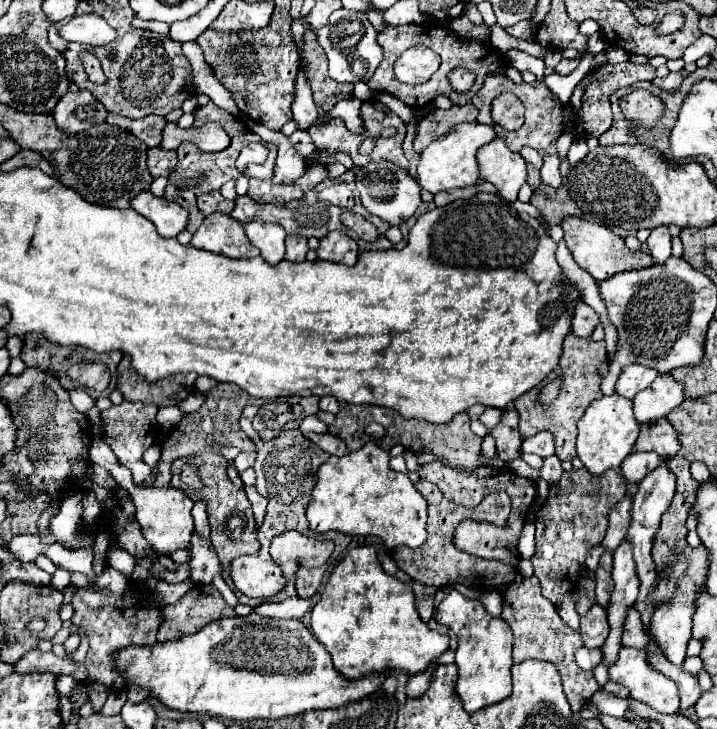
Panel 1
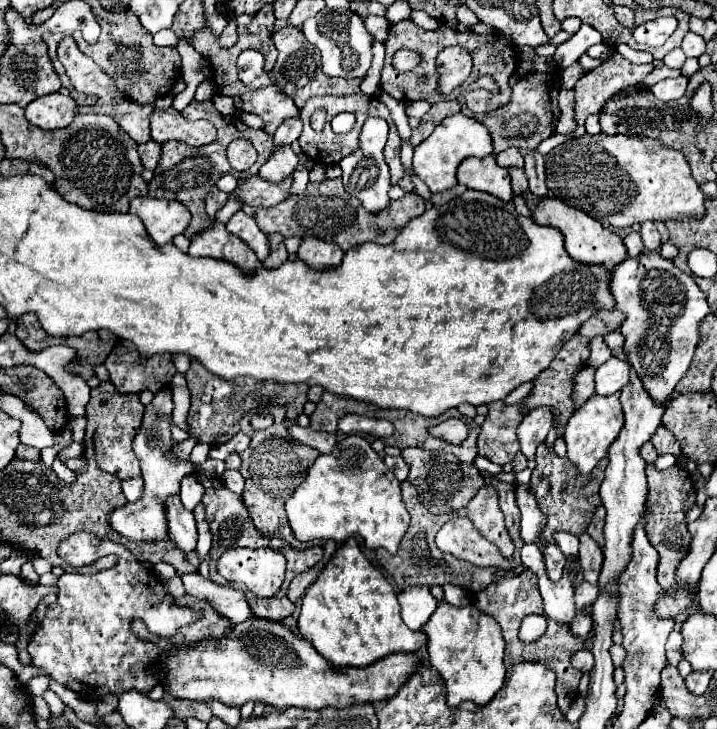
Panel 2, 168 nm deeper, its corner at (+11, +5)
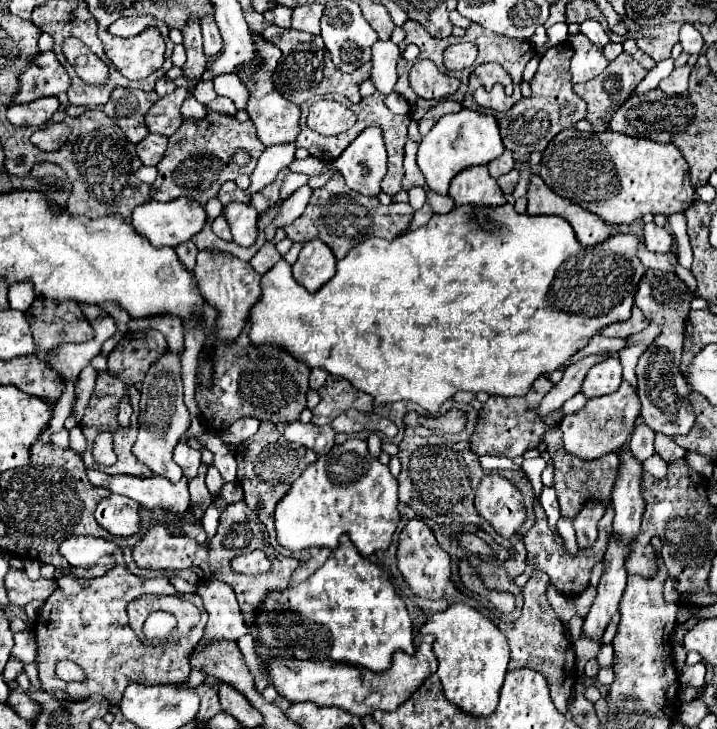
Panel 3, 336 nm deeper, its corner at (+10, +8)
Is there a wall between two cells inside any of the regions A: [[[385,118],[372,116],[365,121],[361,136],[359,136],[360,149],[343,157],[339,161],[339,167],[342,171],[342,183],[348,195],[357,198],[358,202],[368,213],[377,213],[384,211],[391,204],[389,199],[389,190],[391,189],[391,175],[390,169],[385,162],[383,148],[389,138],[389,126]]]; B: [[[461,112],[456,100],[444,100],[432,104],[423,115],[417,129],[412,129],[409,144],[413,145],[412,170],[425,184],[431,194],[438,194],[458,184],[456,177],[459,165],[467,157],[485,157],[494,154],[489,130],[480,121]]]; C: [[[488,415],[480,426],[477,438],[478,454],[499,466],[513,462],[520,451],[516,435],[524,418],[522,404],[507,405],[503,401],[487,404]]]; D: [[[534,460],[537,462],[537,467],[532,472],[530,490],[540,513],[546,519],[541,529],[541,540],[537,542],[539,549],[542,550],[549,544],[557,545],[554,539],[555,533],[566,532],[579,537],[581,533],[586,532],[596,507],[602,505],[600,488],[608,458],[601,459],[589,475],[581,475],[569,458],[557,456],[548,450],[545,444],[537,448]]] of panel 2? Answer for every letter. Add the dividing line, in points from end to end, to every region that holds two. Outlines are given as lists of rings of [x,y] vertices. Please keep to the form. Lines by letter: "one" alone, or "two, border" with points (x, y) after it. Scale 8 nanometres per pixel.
A: one
B: two, border (459, 113), (456, 112), (448, 115), (413, 147)
C: one
D: one

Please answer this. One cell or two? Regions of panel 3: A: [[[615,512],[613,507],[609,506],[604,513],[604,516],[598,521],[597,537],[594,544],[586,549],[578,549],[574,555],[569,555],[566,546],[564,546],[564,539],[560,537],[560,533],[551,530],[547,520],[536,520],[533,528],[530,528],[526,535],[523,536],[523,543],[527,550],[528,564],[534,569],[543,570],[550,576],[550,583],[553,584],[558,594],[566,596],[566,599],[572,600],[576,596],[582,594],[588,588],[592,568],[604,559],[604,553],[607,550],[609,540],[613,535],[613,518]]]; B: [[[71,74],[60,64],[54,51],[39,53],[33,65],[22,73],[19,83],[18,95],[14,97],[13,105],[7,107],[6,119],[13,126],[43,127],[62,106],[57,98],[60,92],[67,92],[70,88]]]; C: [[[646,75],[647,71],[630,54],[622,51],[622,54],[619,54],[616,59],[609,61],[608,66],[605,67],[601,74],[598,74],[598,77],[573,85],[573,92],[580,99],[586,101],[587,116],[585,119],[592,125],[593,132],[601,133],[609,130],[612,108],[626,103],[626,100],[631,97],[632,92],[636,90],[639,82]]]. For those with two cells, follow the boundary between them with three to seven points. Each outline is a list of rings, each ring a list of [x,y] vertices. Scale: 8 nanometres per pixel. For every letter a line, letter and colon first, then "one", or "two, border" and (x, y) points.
A: one
B: two, border (56, 97), (50, 95), (27, 103), (13, 103)
C: one

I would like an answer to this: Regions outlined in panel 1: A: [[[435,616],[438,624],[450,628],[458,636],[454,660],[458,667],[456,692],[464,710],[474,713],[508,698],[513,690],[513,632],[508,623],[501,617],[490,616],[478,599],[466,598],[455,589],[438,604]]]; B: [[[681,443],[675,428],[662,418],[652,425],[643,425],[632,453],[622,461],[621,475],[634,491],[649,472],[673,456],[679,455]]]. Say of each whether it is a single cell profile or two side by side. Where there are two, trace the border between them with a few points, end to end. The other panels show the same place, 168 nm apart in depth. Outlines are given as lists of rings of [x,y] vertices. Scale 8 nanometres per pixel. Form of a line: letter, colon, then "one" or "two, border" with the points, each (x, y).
A: one
B: two, border (633, 451), (656, 451), (666, 459)

